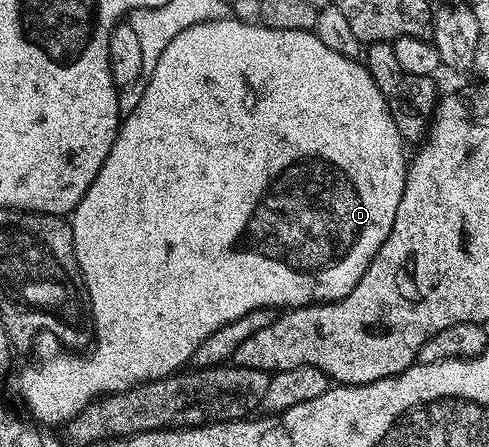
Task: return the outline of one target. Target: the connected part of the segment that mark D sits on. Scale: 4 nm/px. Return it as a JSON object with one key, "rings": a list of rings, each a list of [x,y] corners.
{"rings":[[[230,17],[221,20],[205,20],[204,23],[195,24],[185,29],[179,36],[174,37],[172,44],[157,59],[155,71],[146,80],[145,93],[141,97],[140,103],[119,124],[115,147],[109,149],[109,157],[105,157],[105,165],[101,165],[97,177],[93,177],[93,185],[89,185],[85,197],[81,197],[79,204],[69,215],[77,261],[83,274],[83,281],[87,285],[89,318],[93,324],[93,346],[86,352],[86,354],[88,353],[87,359],[71,359],[70,355],[72,354],[68,350],[57,346],[55,339],[51,338],[50,335],[42,334],[33,348],[34,354],[39,354],[39,360],[32,367],[23,367],[19,371],[19,395],[23,398],[28,413],[36,419],[36,421],[34,420],[36,424],[59,423],[59,425],[66,425],[73,417],[82,413],[89,404],[96,402],[102,396],[116,395],[118,391],[128,391],[131,387],[138,387],[141,383],[157,381],[158,379],[164,379],[167,375],[176,374],[194,360],[197,345],[201,345],[201,341],[205,341],[205,337],[209,337],[209,333],[217,333],[217,329],[221,329],[221,325],[229,325],[229,321],[237,321],[237,317],[245,317],[245,313],[253,313],[253,309],[258,307],[290,309],[293,307],[307,307],[311,303],[332,303],[338,299],[344,299],[357,285],[357,281],[361,281],[361,277],[365,273],[365,269],[369,269],[377,249],[381,249],[385,237],[389,237],[389,229],[393,229],[395,210],[401,201],[401,193],[405,189],[409,155],[408,152],[403,152],[405,140],[401,137],[401,133],[389,113],[389,105],[381,99],[381,89],[377,89],[373,77],[358,58],[351,58],[343,56],[339,52],[334,52],[327,45],[323,45],[317,35],[310,31],[264,27],[255,21],[246,23],[243,19]]]}

